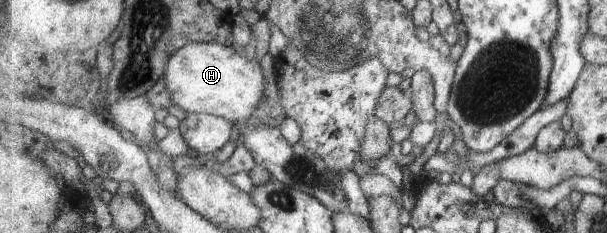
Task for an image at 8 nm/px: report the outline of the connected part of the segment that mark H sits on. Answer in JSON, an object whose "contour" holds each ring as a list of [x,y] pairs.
{"contour":[[[191,42],[178,49],[172,55],[165,68],[163,78],[167,82],[172,102],[184,112],[198,114],[213,114],[227,121],[234,123],[242,123],[256,111],[262,95],[264,95],[264,73],[259,63],[259,57],[255,60],[248,59],[244,54],[238,54],[234,45],[224,46],[218,43]]]}

